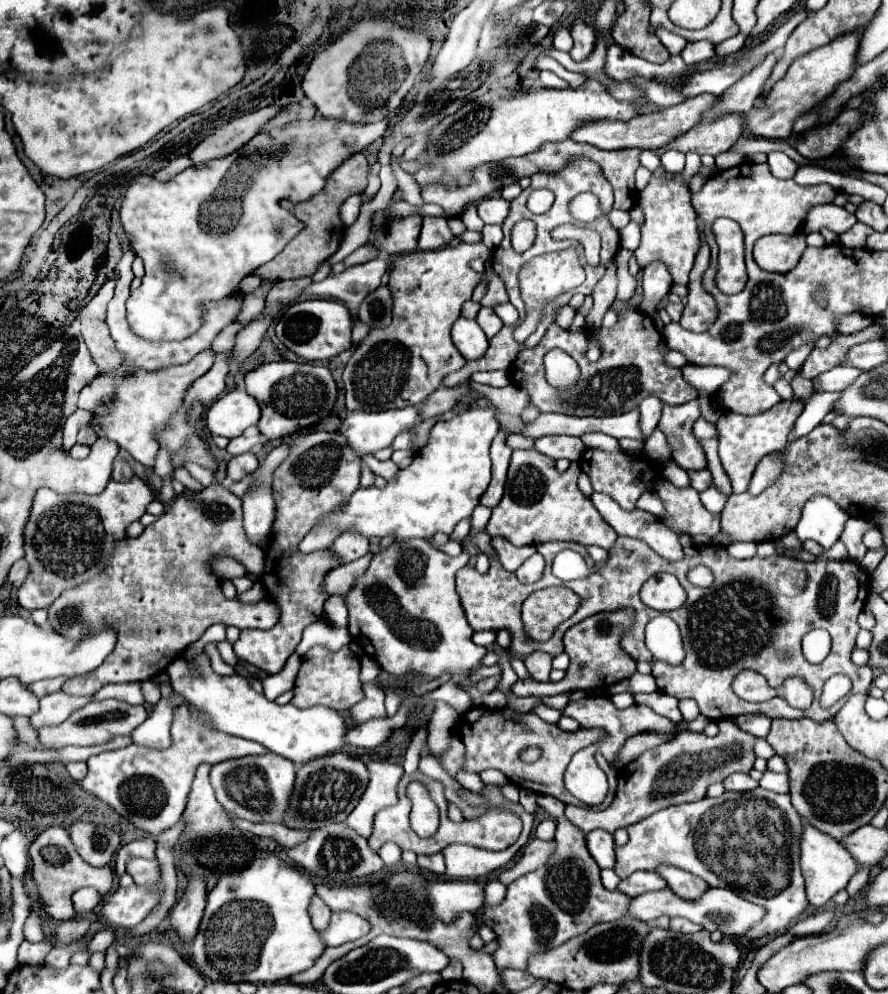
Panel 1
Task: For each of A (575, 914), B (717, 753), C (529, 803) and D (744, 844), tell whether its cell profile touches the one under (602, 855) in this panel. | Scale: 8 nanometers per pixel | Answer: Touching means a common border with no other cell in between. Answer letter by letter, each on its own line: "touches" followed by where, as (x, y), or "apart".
A: touches (590, 854)
B: touches (600, 828)
C: apart
D: touches (614, 857)

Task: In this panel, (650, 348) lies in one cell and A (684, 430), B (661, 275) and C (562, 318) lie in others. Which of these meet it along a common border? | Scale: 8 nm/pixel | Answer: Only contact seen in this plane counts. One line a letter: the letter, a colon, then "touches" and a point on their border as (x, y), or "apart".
A: touches (679, 404)
B: touches (644, 312)
C: touches (560, 326)

